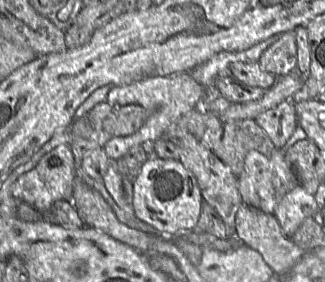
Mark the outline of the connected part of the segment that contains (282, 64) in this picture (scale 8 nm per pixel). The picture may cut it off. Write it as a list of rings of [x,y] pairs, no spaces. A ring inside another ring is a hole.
[[[294,30],[284,32],[268,47],[259,59],[261,68],[277,77],[294,72],[297,68],[297,46]]]

